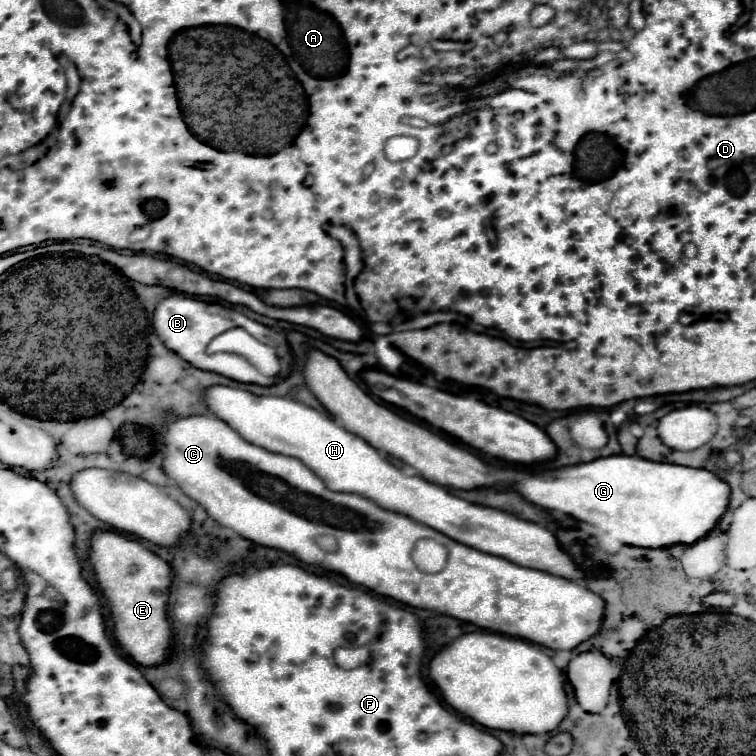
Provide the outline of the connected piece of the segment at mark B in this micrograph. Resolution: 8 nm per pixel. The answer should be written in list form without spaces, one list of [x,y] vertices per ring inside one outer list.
[[[174,292],[166,298],[162,298],[154,310],[154,316],[152,316],[152,324],[154,324],[154,330],[158,334],[158,338],[164,342],[164,346],[168,346],[172,352],[176,352],[178,356],[182,356],[186,362],[190,362],[192,366],[200,368],[200,370],[212,370],[212,372],[218,372],[218,374],[224,374],[232,380],[238,380],[238,382],[246,382],[246,384],[260,384],[260,386],[270,386],[274,384],[274,378],[266,378],[262,376],[252,364],[248,364],[244,358],[240,356],[234,356],[234,354],[216,354],[216,356],[210,356],[206,354],[206,346],[212,338],[216,338],[218,334],[230,330],[232,326],[242,326],[246,328],[254,338],[258,338],[260,342],[272,346],[276,350],[276,354],[280,356],[280,362],[282,362],[282,374],[288,374],[290,372],[290,366],[292,366],[292,354],[288,350],[288,342],[286,342],[286,334],[282,332],[276,332],[256,320],[250,320],[248,316],[244,316],[242,312],[236,312],[234,308],[230,306],[224,306],[224,304],[218,304],[218,302],[204,302],[200,298],[192,298],[188,294],[182,294],[182,292]]]

